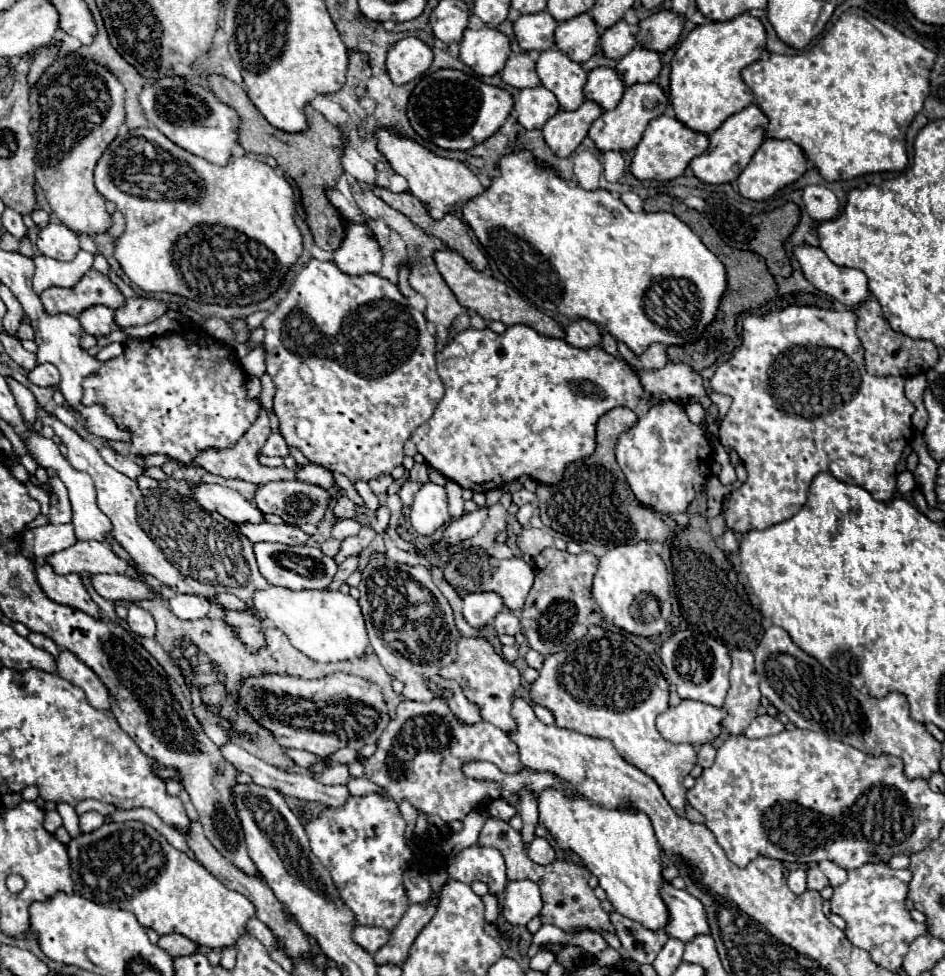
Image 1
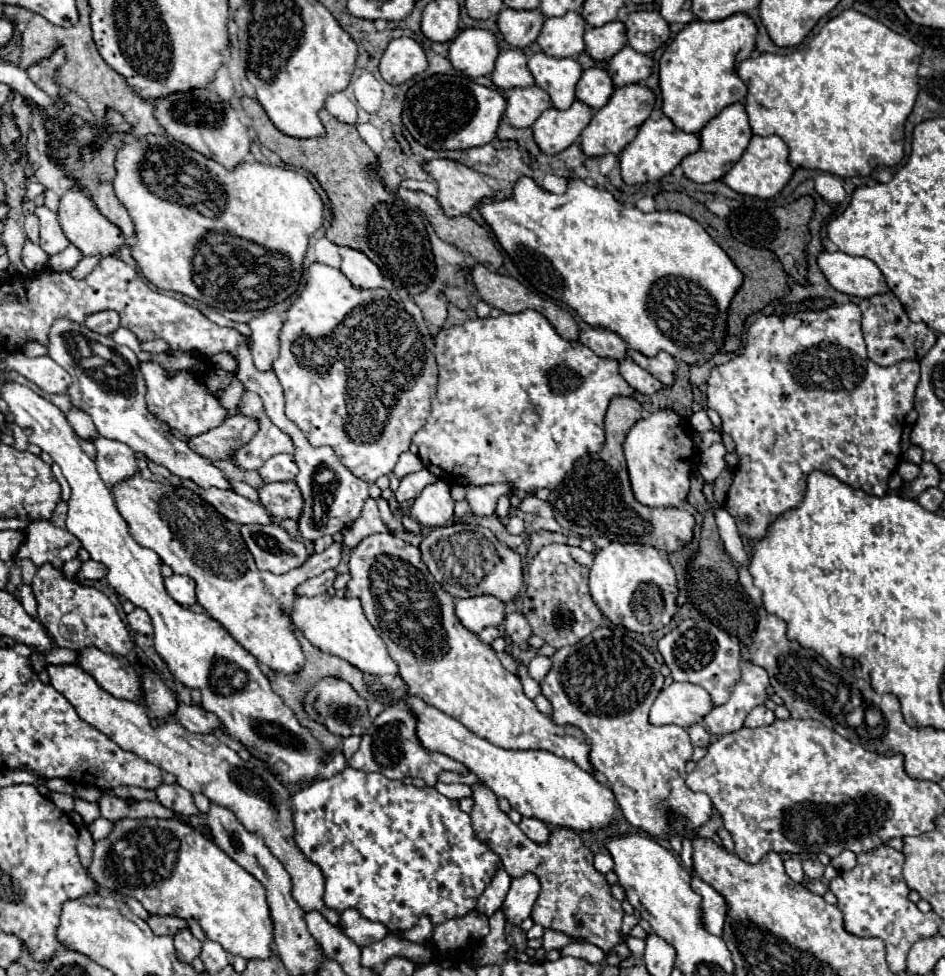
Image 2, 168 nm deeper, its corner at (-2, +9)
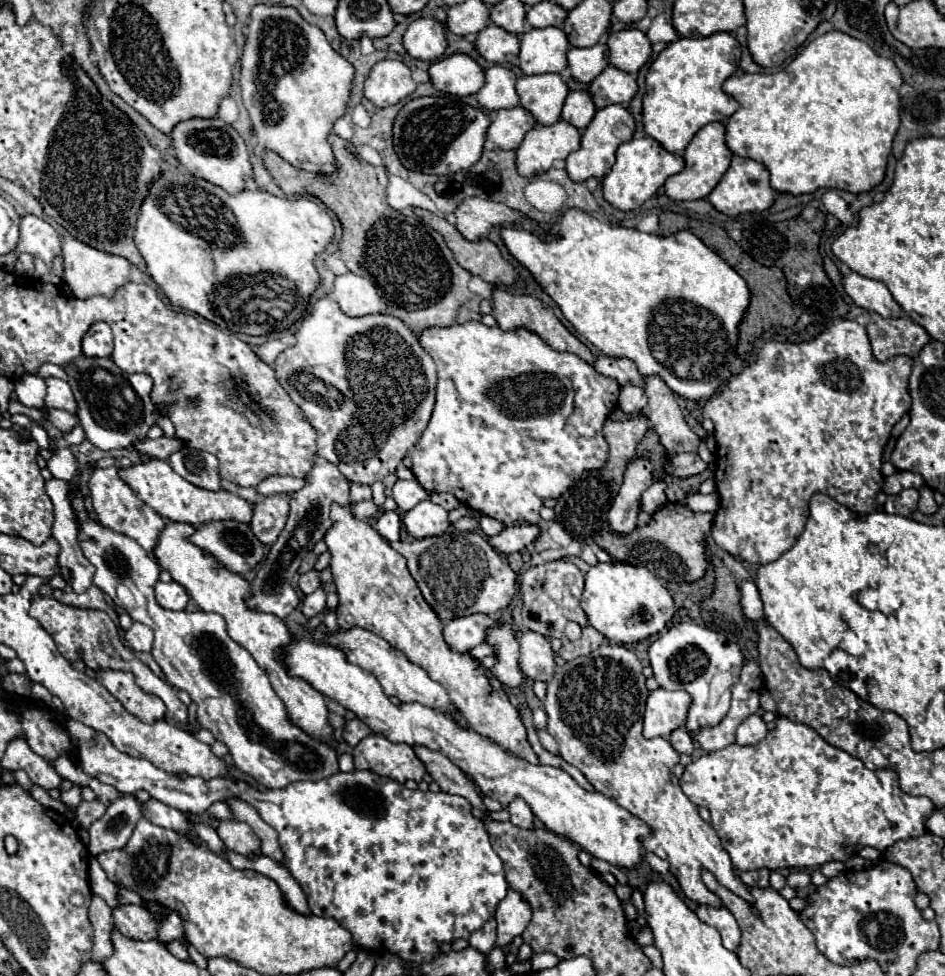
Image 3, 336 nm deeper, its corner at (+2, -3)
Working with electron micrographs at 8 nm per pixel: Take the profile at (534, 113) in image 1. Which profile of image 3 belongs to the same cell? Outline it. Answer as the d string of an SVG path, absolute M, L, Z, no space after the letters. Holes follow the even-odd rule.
M514 107L514 109L502 109L496 111L496 117L492 115L492 123L486 131L486 139L490 139L496 147L510 151L516 149L524 135L536 125L534 117L522 109L522 107Z

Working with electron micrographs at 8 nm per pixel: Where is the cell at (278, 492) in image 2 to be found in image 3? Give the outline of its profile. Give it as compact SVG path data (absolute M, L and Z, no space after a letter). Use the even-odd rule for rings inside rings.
M268 495L262 503L256 503L252 509L250 527L254 535L264 543L272 545L288 519L288 499L284 495Z

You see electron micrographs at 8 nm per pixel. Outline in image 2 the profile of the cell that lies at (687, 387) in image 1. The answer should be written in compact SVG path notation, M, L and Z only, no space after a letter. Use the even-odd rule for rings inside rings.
M628 355L620 361L620 375L622 375L636 391L640 391L640 393L644 393L644 395L652 395L652 393L656 393L656 391L662 389L662 383L660 383L654 375L646 373L646 369L642 369L640 365L636 365Z

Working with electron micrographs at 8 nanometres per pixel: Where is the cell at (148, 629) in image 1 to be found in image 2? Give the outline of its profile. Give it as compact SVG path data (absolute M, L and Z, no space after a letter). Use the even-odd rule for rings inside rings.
M134 609L130 615L128 615L128 625L136 631L136 633L142 633L142 635L152 635L152 621L150 621L150 615L144 611L144 609Z

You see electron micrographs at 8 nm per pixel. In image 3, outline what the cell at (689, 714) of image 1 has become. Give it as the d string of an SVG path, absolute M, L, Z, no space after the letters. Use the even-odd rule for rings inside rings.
M654 689L648 693L644 711L644 737L668 737L674 729L684 727L692 697L686 691Z

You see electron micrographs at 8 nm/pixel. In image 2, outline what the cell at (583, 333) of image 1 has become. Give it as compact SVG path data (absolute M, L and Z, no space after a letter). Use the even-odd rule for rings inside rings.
M586 327L580 331L578 341L592 349L598 357L612 357L622 359L626 355L626 343L620 335L602 329L602 327Z

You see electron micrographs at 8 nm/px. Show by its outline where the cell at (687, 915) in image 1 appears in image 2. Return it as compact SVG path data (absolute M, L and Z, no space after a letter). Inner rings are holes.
M696 875L690 881L690 887L694 889L694 893L698 893L702 897L702 925L706 925L706 931L712 935L720 935L722 933L722 925L724 925L724 917L726 917L726 901L720 893L716 893L710 885L706 885L702 879L698 879Z

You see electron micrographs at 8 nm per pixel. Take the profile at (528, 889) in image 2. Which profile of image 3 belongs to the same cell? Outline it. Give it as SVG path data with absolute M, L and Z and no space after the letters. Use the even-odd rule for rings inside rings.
M508 891L506 899L496 909L496 923L498 923L498 947L508 945L514 937L518 937L526 925L530 923L532 911L530 905L520 897L516 891Z

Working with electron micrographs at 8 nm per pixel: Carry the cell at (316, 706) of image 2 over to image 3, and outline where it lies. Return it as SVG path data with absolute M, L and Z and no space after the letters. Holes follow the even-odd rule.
M352 719L352 721L348 721L346 725L344 725L344 741L350 745L350 747L354 747L354 745L358 745L364 737L368 737L372 731L370 731L370 727L368 725L364 725L362 721L358 721L358 719Z

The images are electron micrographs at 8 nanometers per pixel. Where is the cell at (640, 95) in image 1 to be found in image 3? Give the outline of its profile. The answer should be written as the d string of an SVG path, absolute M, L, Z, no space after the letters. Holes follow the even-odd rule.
M608 105L604 109L598 109L594 119L590 121L590 125L582 131L580 149L566 157L566 173L568 173L568 177L572 181L576 181L576 183L586 181L590 177L602 179L612 169L612 165L616 161L616 149L622 143L628 143L632 139L634 129L636 129L634 117L630 115L630 111L626 107L622 107L622 105Z

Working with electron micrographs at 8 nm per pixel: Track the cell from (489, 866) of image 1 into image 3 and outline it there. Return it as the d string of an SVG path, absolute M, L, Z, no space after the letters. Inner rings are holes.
M490 919L490 921L480 929L480 933L472 933L472 935L470 935L470 945L472 945L474 949L478 949L480 953L490 955L492 949L496 947L496 921Z

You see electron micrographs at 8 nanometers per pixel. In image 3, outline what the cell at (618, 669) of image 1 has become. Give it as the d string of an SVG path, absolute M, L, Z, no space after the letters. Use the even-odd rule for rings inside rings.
M604 641L588 657L578 657L556 669L544 701L548 733L556 739L560 757L578 767L598 793L614 799L620 807L654 829L652 835L644 839L644 849L670 863L670 873L678 879L690 901L722 907L720 897L702 881L702 869L708 869L720 885L748 903L754 903L750 889L736 875L716 831L698 815L698 807L684 795L678 779L670 775L672 767L678 763L678 753L672 749L670 741L664 737L642 737L642 713L648 697L644 681L646 677L642 675L638 657L622 645ZM616 725L624 727L624 731L618 731ZM602 735L608 737L608 741L612 739L612 743L596 747Z

